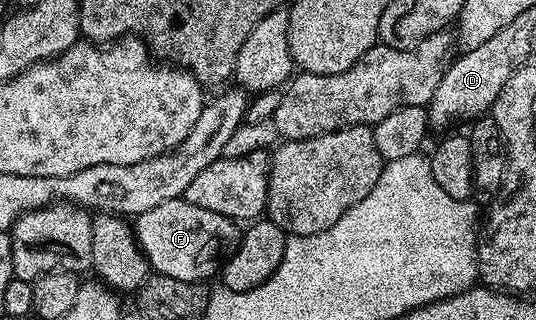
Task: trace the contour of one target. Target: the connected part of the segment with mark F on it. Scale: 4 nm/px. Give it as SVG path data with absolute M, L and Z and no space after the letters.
M185 198L161 202L153 210L134 217L135 239L148 262L150 271L160 276L181 278L181 282L207 282L220 271L224 260L239 244L241 228L225 214L213 214L201 206L193 206Z

